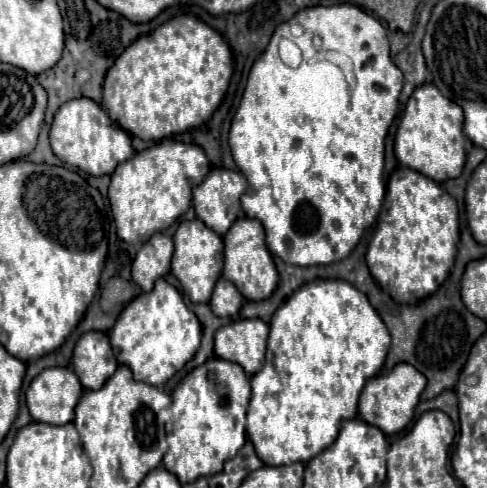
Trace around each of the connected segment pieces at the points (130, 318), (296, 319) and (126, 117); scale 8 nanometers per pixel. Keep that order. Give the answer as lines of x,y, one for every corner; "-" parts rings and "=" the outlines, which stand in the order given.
160,278
148,294
140,294
122,310
110,332
110,342
118,362
126,364
136,378
152,386
162,386
194,358
200,336
202,326
196,314
188,310
180,292
=
314,280
304,284
302,288
298,288
272,316
270,322
270,336
268,336
268,350
266,350
264,366
260,372
256,372
250,382
252,382
252,398
250,398
250,408
246,414
246,434
254,444
254,450
258,454
258,458
266,464
266,466
286,466
292,462
308,462
312,460
316,454
320,454
320,450
324,450
324,446
328,446
328,442
332,442
332,438
336,438
340,424
344,420
352,420
358,414
358,398
360,392
366,384
368,378
374,378
382,372
386,354
390,348
390,334
388,328
384,326
382,318
378,316
378,312
370,306
366,294
360,294
350,282
346,280
=
182,14
158,26
154,32
140,36
136,42
132,42
132,46
128,46
128,50
124,50
124,54
120,54
120,58
106,74
102,108
124,132
142,140
158,142
172,134
198,128
210,120
228,90
230,78
232,52
226,40
220,36
220,32
206,26
202,20

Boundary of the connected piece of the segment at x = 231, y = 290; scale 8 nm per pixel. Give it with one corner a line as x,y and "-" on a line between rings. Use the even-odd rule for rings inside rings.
220,278
216,282
216,288
214,288
212,300
210,300
212,312
220,318
236,316
240,312
242,304
244,304
244,296
236,290
236,286
232,286
232,282

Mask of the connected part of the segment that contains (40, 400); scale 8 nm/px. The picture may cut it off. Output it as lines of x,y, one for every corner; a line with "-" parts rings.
46,368
30,384
26,402
36,422
64,426
74,420
74,408
82,396
76,374
68,368

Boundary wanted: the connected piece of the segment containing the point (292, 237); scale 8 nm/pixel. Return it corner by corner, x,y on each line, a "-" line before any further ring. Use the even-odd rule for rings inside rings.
342,3
338,6
315,6
299,11
286,24
280,24
276,28
268,48
254,62
250,76
248,76
244,96
242,96
242,102
240,102
238,112
236,112
232,126
230,126
228,144
230,144
236,166
246,176
248,186
250,186
250,194
246,194
242,198
242,208
244,208
248,218
258,218
262,222
262,226
266,230
266,244
268,244
270,252
276,254
278,258
282,258
286,264
314,266
314,264
340,262
340,260
348,258
348,254
356,248
364,230
376,222
378,212
382,208
382,200
384,200
386,194
386,181
383,176
386,132
392,124
392,118
396,116
402,80
404,78
402,78
400,70
394,66
394,62
390,58
390,48
388,48
384,26
376,18
364,14
360,8
356,8
350,3
-
281,40
288,40
293,45
293,68
286,66
280,58
279,45

